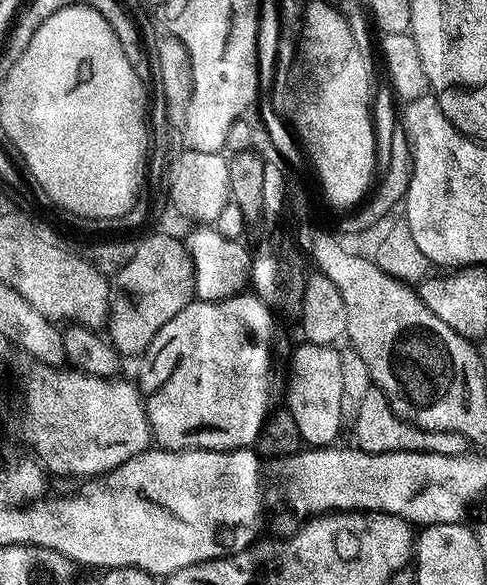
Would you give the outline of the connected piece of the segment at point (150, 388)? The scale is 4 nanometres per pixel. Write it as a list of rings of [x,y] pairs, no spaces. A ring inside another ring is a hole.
[[[238,294],[230,296],[228,300],[215,300],[212,302],[190,302],[171,322],[167,322],[155,334],[155,338],[143,353],[145,361],[141,364],[140,391],[145,397],[145,415],[149,417],[149,427],[154,441],[157,440],[162,449],[174,452],[186,450],[204,450],[207,452],[232,452],[234,448],[249,448],[258,443],[261,427],[271,411],[269,405],[269,343],[273,340],[274,313],[268,304],[256,294]]]

